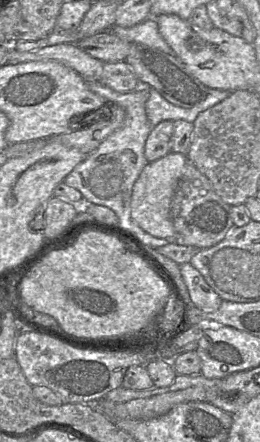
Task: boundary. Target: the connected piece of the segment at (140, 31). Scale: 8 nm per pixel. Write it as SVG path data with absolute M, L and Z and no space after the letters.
M149 17L145 21L132 27L122 27L114 25L109 30L114 35L126 40L129 43L145 45L152 49L174 55L172 48L164 40L158 30L158 25L154 18Z

